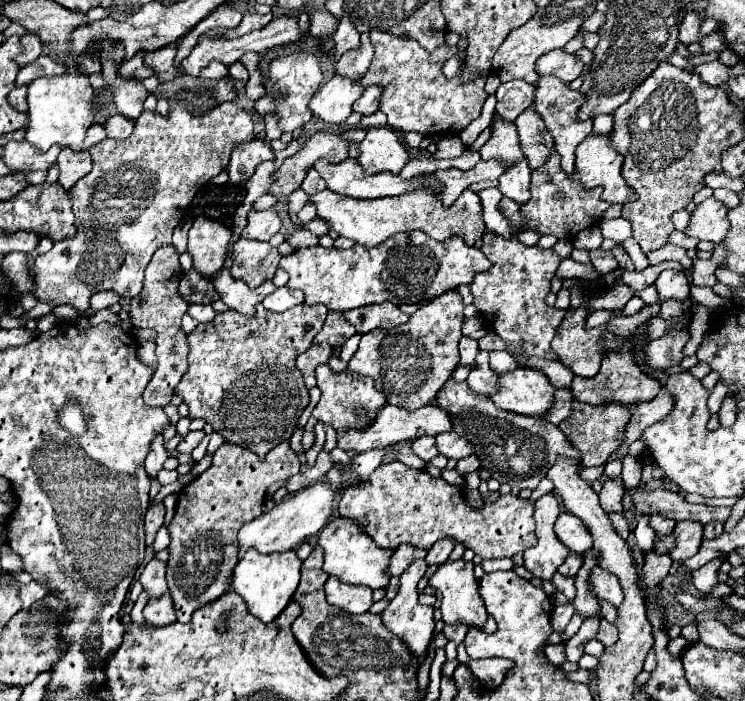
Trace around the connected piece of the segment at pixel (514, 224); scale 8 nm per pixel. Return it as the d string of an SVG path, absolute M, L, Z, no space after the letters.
M501 198L499 210L511 224L511 238L503 238L491 230L485 230L481 250L493 262L493 266L489 272L476 274L473 284L470 284L473 304L479 314L485 316L487 322L491 322L495 333L507 344L511 344L515 356L557 360L557 354L551 350L551 340L565 312L547 306L545 298L551 292L551 278L555 276L561 258L553 250L541 250L539 246L525 246L523 242L519 242L517 234L525 230L525 220L513 200Z

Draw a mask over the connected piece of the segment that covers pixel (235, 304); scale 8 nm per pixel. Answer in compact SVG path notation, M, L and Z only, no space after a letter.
M223 270L217 280L213 280L213 284L215 290L221 294L221 300L231 310L241 312L243 316L255 316L255 306L275 290L271 280L267 280L267 284L261 284L259 288L249 288L241 280L231 280L231 274L227 270Z

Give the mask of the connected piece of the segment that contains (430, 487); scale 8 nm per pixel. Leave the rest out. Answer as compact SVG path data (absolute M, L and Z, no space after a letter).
M391 462L385 466L379 466L365 482L359 486L349 486L339 502L339 516L355 520L365 534L379 544L381 548L399 548L401 544L411 544L423 550L429 550L437 540L441 538L453 538L457 544L463 544L465 548L471 548L481 558L505 558L515 556L517 552L523 552L531 546L535 546L535 502L523 500L515 494L499 496L495 502L483 504L481 508L473 508L465 500L465 492L457 486L447 484L443 478L433 478L425 470L415 470L401 462Z

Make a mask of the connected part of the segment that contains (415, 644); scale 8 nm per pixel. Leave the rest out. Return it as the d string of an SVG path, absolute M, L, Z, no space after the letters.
M415 560L403 574L401 574L401 586L397 596L389 602L387 610L381 614L383 624L395 634L399 636L409 648L411 652L415 652L415 656L419 656L419 660L425 658L427 648L431 644L431 634L433 634L433 606L423 606L419 604L419 592L417 592L417 582L425 576L427 570L427 562L425 560Z

